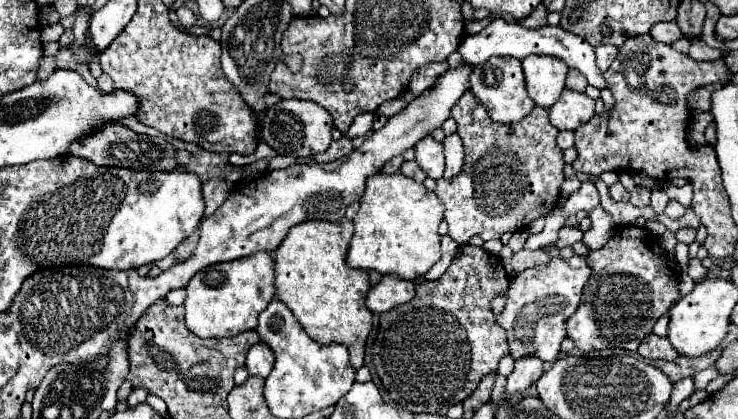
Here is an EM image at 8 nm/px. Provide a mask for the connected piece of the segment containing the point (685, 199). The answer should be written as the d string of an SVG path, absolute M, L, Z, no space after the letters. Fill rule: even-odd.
M688 182L685 186L678 188L671 183L667 183L664 187L670 200L675 200L684 205L685 208L692 208L693 187Z

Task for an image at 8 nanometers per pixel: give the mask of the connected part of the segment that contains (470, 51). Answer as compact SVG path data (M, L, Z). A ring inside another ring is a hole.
M496 19L486 29L482 29L478 35L464 37L458 45L458 53L464 57L464 61L468 61L472 65L484 63L492 55L510 55L510 57L518 57L518 59L524 59L526 55L532 55L532 53L552 55L552 57L562 59L568 67L578 69L588 79L588 85L592 85L596 89L606 89L606 79L602 77L602 73L598 71L598 67L594 63L594 47L588 45L588 41L564 31L562 27L546 25L542 29L526 29L518 23L506 23L504 19Z

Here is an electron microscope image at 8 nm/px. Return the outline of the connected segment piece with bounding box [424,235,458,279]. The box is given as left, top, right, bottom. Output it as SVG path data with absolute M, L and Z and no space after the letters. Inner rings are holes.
M448 235L442 237L442 257L440 257L440 261L424 275L424 279L438 279L440 275L444 275L444 271L450 267L452 259L454 259L454 255L456 255L456 249L458 249L458 245L456 245L454 239L450 239Z

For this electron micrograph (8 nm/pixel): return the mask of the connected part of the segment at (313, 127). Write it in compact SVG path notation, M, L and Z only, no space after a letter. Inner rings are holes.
M280 99L266 111L262 123L262 141L276 149L280 155L290 157L310 157L316 153L324 153L332 141L332 115L312 101Z

